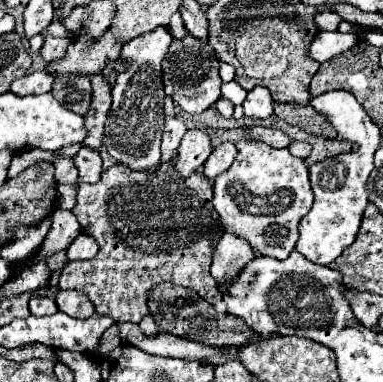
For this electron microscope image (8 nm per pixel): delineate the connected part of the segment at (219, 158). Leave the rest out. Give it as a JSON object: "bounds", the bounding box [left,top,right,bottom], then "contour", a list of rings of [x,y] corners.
{"bounds":[203,141,235,181],"contour":[[[225,141],[225,143],[219,143],[213,153],[207,157],[205,165],[203,165],[203,173],[209,181],[213,181],[221,171],[227,171],[229,163],[233,163],[233,155],[235,155],[235,145]]]}

